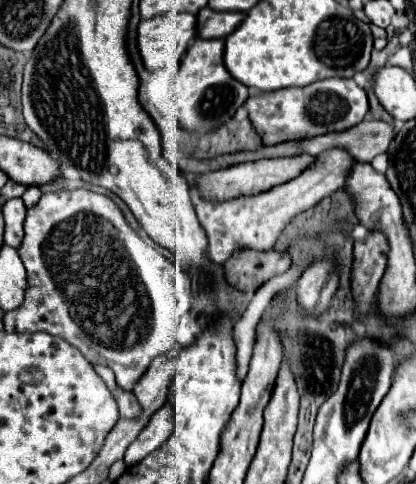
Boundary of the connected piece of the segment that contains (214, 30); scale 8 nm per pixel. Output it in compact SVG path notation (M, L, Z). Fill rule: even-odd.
M206 6L198 12L198 38L226 38L242 20L244 12L216 12Z

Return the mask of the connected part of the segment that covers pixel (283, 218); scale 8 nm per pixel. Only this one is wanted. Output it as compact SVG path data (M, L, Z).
M330 148L326 152L320 152L316 160L306 168L300 176L294 180L280 184L276 188L270 188L266 192L260 192L256 196L240 196L228 202L212 204L202 200L200 196L192 196L198 220L208 236L208 254L214 264L224 264L232 252L242 248L254 248L254 250L270 250L280 234L280 230L300 212L308 210L310 206L318 204L324 196L330 196L332 192L344 188L346 176L352 170L354 158L350 152L342 148Z

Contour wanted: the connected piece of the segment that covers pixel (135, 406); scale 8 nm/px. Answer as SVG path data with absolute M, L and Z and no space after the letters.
M116 388L112 392L112 396L114 396L116 404L118 404L118 410L120 410L120 416L122 418L136 418L136 416L140 416L140 404L134 398L132 392L126 392L122 388Z

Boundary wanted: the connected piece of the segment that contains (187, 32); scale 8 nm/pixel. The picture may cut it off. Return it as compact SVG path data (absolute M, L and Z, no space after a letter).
M168 12L162 16L154 16L150 20L142 20L138 26L138 48L148 70L158 68L178 68L184 52L190 42L196 38L196 14L190 12Z

